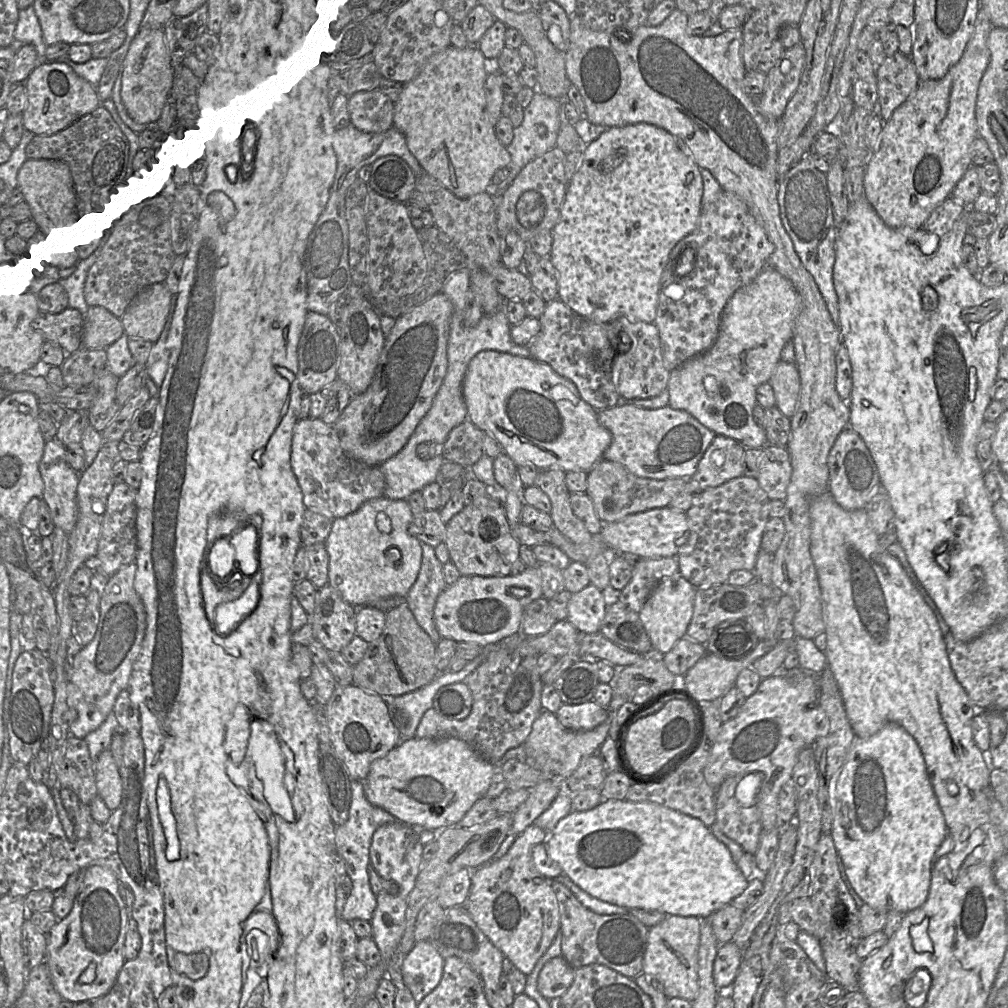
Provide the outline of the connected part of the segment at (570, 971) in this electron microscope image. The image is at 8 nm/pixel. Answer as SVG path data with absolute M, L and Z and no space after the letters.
M562 957L549 960L538 975L538 991L547 999L560 999L570 988L575 969Z

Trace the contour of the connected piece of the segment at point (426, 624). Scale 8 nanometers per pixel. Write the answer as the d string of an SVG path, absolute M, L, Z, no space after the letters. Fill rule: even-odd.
M420 542L422 562L419 574L405 599L418 624L437 644L440 636L434 621L434 607L438 596L447 588L443 564L436 558L434 548Z

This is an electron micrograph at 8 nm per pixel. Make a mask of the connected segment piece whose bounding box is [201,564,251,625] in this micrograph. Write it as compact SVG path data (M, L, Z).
M208 564L203 566L201 573L201 591L203 597L203 604L206 614L210 621L214 625L214 618L216 609L224 603L229 603L232 600L240 598L244 591L250 584L251 577L248 577L243 584L230 588L232 590L227 590L227 587L220 589L213 581L212 575L210 573L210 567Z

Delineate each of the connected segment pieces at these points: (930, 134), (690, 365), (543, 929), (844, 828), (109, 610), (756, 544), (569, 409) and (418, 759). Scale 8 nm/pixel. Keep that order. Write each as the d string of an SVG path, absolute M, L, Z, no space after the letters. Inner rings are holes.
M980 7L973 36L959 62L941 79L919 81L915 92L884 122L880 147L876 153L869 155L864 177L864 195L887 226L921 229L932 211L951 196L958 181L972 166L969 146L979 136L975 115L976 100L980 81L990 62L987 41L991 29L988 14Z
M766 267L764 270L762 270L752 282L738 289L726 303L721 316L718 337L712 347L705 353L692 358L679 368L670 372L670 378L667 386L669 393L669 406L675 410L686 411L692 415L699 423L711 430L716 436L725 436L731 438L740 443L745 448L745 450L757 448L764 449L767 447L769 444L765 431L755 421L753 416L754 407L757 405L756 390L759 385L768 383L777 364L781 360L780 355L782 348L786 343L792 342L794 321L801 311L802 305L803 303L801 296L788 279L786 279L774 269Z
M532 824L516 836L508 852L498 860L491 860L472 871L472 885L466 901L466 908L474 922L486 937L508 958L523 974L529 975L537 961L553 943L560 930L559 909L550 880L535 868L532 862L532 848L545 843L548 833Z
M888 723L871 737L855 737L836 781L836 809L830 834L846 877L862 902L880 911L894 910L903 915L925 903L934 855L948 829L921 750L900 725Z
M134 561L98 585L101 600L97 632L93 640L70 659L67 705L77 711L77 717L70 723L69 730L77 738L84 738L97 729L112 712L118 694L128 688L133 665L142 649L146 613L134 587L136 571Z
M740 476L728 480L727 482L717 486L703 490L695 499L693 500L693 505L689 510L686 511L686 516L689 524L690 535L686 544L684 544L676 558L679 567L679 573L684 577L688 582L690 582L696 589L707 589L715 585L720 585L726 583L731 572L736 570L748 570L753 571L755 563L757 560L757 554L760 551L761 538L763 530L769 518L769 498L766 492L759 486L759 483L754 477Z
M484 350L470 361L462 383L468 419L491 435L517 467L533 466L539 471L561 470L588 473L602 460L612 445L610 432L601 425L598 412L586 403L573 382L558 375L548 364L531 356L522 357Z
M412 738L408 741L398 744L390 750L384 757L374 760L369 767L369 773L365 780L363 780L363 787L367 800L374 806L382 808L383 810L392 814L398 821L408 825L421 825L428 830L435 830L437 828L447 828L457 825L458 822L464 817L467 811L473 804L480 798L486 795L490 786L492 777L497 770L497 765L483 757L474 747L465 741L455 738L432 738L432 739L419 739Z

